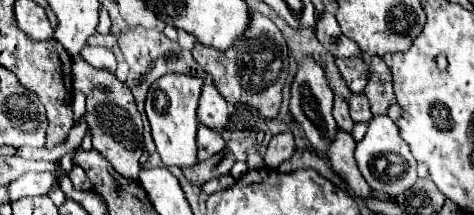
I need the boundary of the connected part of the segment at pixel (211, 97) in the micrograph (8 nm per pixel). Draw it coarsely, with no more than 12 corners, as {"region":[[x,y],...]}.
{"region":[[203,85],[197,117],[221,131],[229,121],[229,105],[217,87]]}

